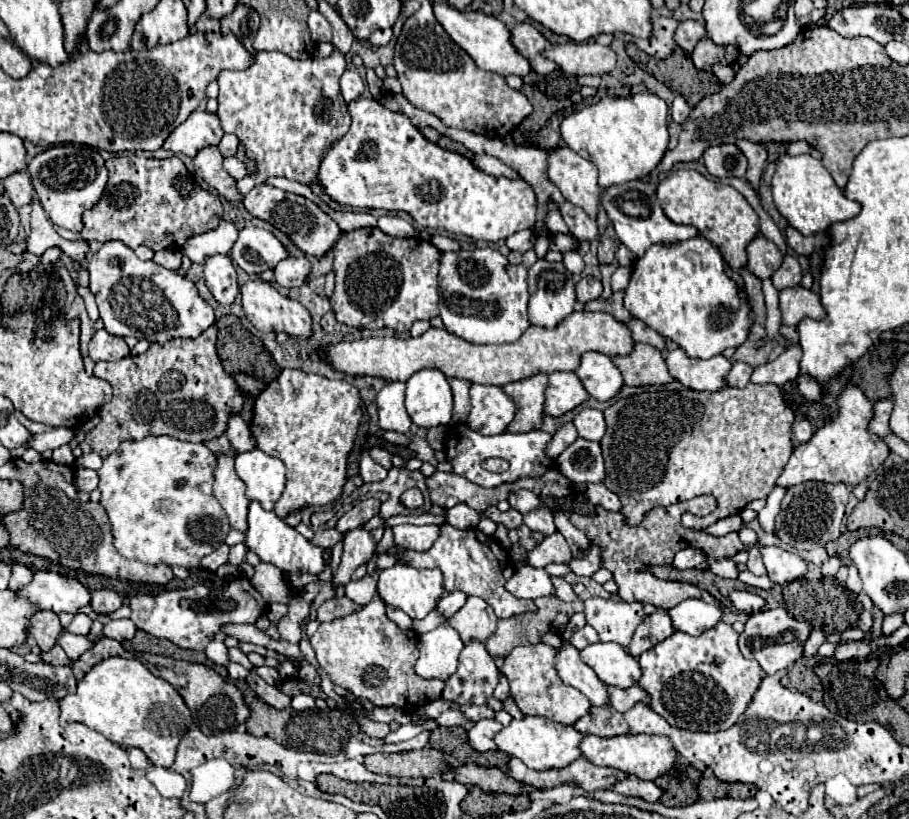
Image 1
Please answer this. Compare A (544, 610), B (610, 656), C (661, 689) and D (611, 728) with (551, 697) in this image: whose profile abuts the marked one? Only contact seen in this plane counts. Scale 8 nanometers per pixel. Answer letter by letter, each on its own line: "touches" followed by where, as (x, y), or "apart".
A: touches (520, 645)
B: apart
C: apart
D: touches (583, 715)

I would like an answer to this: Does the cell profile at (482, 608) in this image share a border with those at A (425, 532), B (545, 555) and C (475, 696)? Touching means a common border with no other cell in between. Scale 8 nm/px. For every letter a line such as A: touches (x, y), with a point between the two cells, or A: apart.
A: apart
B: apart
C: touches (476, 640)

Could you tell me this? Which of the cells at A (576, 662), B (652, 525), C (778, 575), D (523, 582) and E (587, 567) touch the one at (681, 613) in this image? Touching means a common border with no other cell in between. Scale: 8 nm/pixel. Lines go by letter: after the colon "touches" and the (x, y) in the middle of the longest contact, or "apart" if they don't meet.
A: apart
B: touches (689, 598)
C: apart
D: apart
E: apart

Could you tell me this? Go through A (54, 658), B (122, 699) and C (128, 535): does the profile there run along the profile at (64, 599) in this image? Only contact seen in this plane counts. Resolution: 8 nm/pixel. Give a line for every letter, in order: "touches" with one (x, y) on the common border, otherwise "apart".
A: apart
B: apart
C: apart

